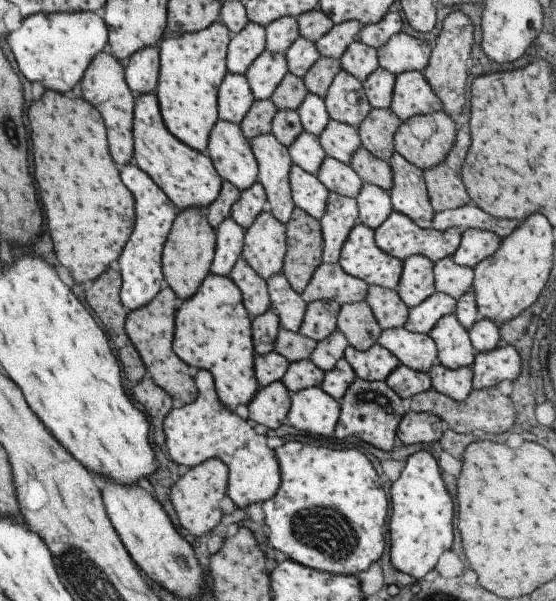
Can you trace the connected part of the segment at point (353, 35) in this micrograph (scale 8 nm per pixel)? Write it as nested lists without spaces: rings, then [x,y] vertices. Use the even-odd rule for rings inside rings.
[[[358,20],[334,24],[315,44],[319,55],[340,59],[348,45],[358,39],[362,25]]]

